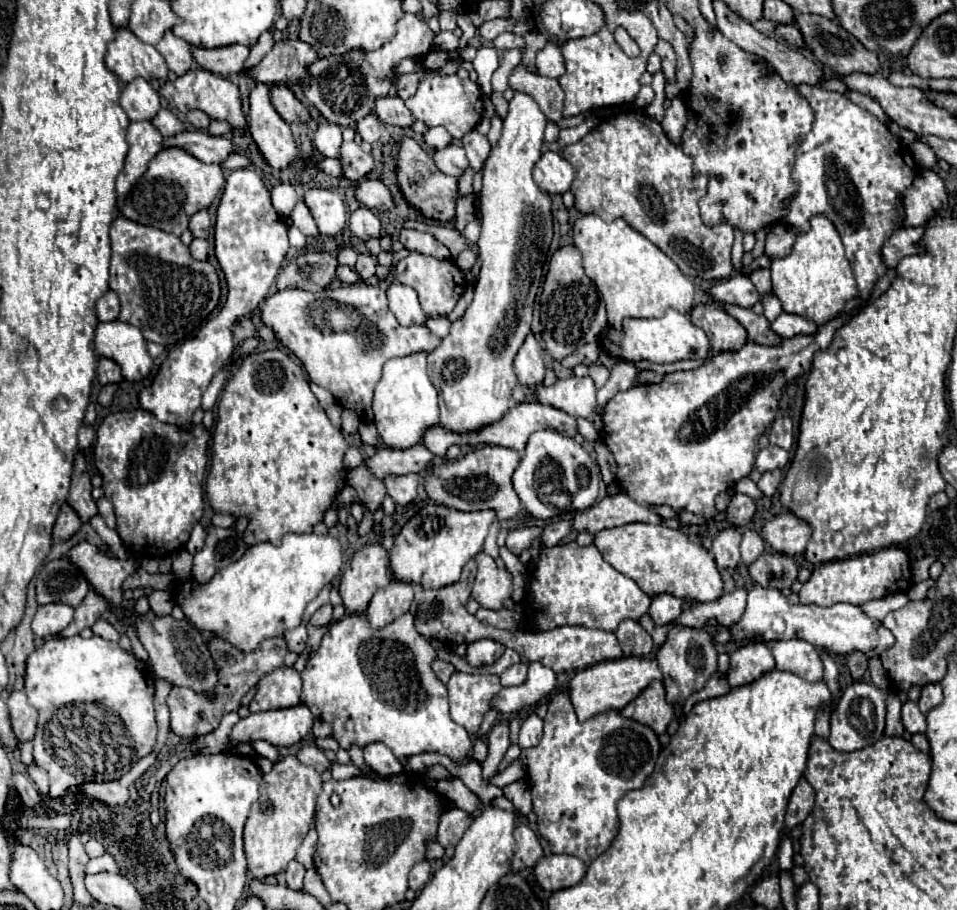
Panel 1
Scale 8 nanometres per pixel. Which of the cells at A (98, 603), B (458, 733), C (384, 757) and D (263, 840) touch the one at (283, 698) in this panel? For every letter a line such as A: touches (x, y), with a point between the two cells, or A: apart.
A: apart
B: touches (301, 688)
C: apart
D: apart

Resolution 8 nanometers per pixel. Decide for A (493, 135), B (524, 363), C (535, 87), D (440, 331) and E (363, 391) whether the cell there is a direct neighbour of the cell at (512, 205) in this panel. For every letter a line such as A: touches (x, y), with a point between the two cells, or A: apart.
A: touches (499, 137)
B: touches (515, 357)
C: touches (535, 102)
D: touches (448, 332)
E: touches (434, 348)

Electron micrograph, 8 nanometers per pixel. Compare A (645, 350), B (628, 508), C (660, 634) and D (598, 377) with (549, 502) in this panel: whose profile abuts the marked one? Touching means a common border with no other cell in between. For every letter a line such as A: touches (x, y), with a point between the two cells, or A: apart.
A: apart
B: touches (585, 509)
C: apart
D: apart

